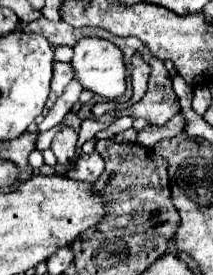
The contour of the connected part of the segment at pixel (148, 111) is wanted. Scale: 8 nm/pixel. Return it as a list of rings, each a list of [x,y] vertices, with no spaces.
[[[146,55],[146,59],[152,63],[152,77],[148,83],[148,91],[144,99],[128,107],[128,115],[138,119],[144,117],[152,125],[164,125],[172,115],[180,111],[178,97],[172,91],[172,81],[166,77],[164,61],[154,59],[154,55]]]

